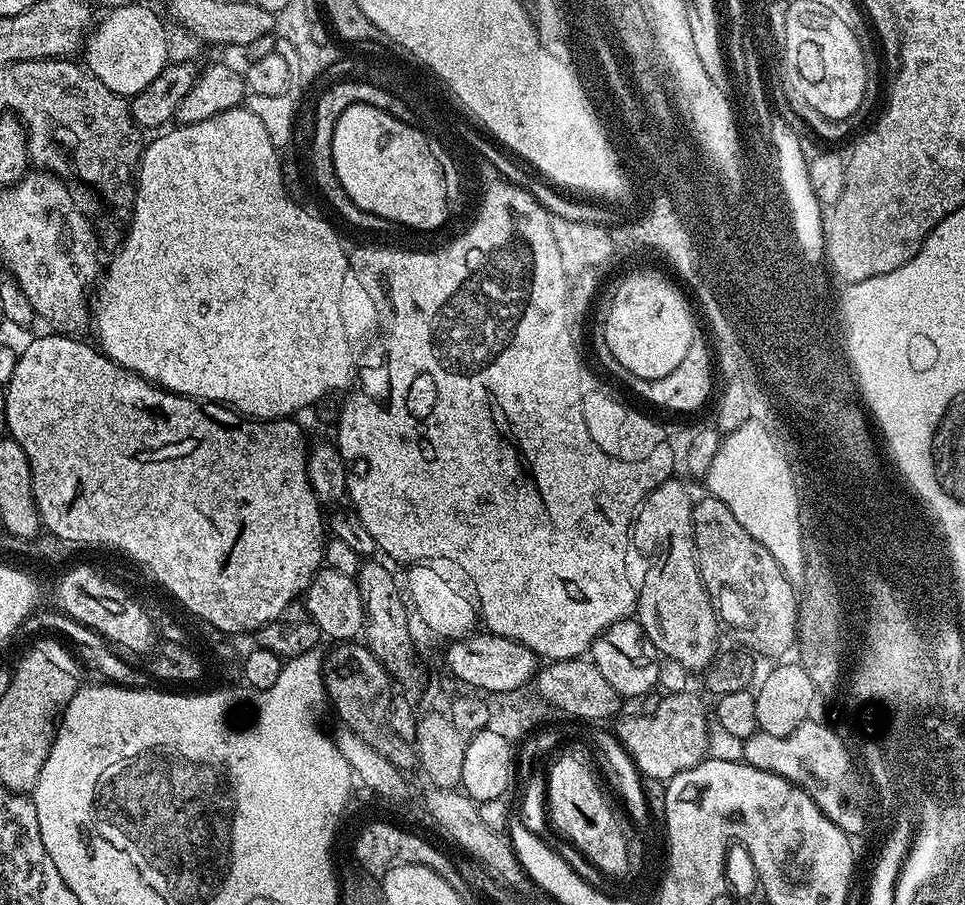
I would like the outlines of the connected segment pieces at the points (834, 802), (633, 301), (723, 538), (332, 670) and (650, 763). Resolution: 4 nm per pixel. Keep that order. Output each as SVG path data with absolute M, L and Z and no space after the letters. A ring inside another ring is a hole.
M816 719L804 720L798 730L790 730L790 734L785 736L766 734L759 730L750 734L750 738L743 741L743 763L798 785L812 795L814 802L838 827L844 829L849 837L856 838L864 828L864 812L858 805L850 804L846 798L856 792L855 786L852 785L856 776L852 773L848 748L844 745L843 738L830 725Z
M630 273L616 288L612 301L608 304L608 313L604 316L604 344L608 352L629 372L637 376L640 382L665 378L682 363L684 351L690 346L691 319L686 314L684 300L676 297L676 293L666 290L662 282L653 276L639 278L638 273Z
M711 494L697 499L692 506L692 525L696 535L696 561L700 567L700 577L708 591L708 597L715 610L719 623L724 624L730 631L736 632L745 649L753 653L761 652L764 656L780 656L783 652L793 651L796 648L796 618L798 615L798 592L795 592L793 581L788 579L787 574L774 562L774 558L730 514L730 506Z
M336 642L331 645L332 649L324 652L324 690L330 704L336 707L336 712L340 715L340 722L343 727L350 728L366 746L378 750L394 765L399 765L400 760L410 756L410 748L405 741L394 734L394 726L390 726L390 706L394 699L392 692L393 681L390 679L387 669L380 664L379 660L373 655L371 650L360 642Z
M676 692L673 696L666 697L657 706L653 716L626 716L615 725L617 728L614 729L614 735L636 764L636 770L641 777L667 782L682 774L682 770L698 766L709 755L710 712L709 709L708 712L704 709L703 702L692 692Z

